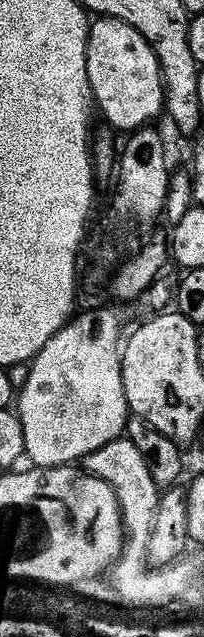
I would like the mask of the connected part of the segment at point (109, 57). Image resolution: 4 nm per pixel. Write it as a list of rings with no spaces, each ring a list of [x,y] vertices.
[[[98,16],[91,23],[86,43],[86,73],[93,103],[111,129],[123,128],[123,133],[129,134],[163,115],[164,89],[158,59],[152,46],[128,22],[114,16]]]

